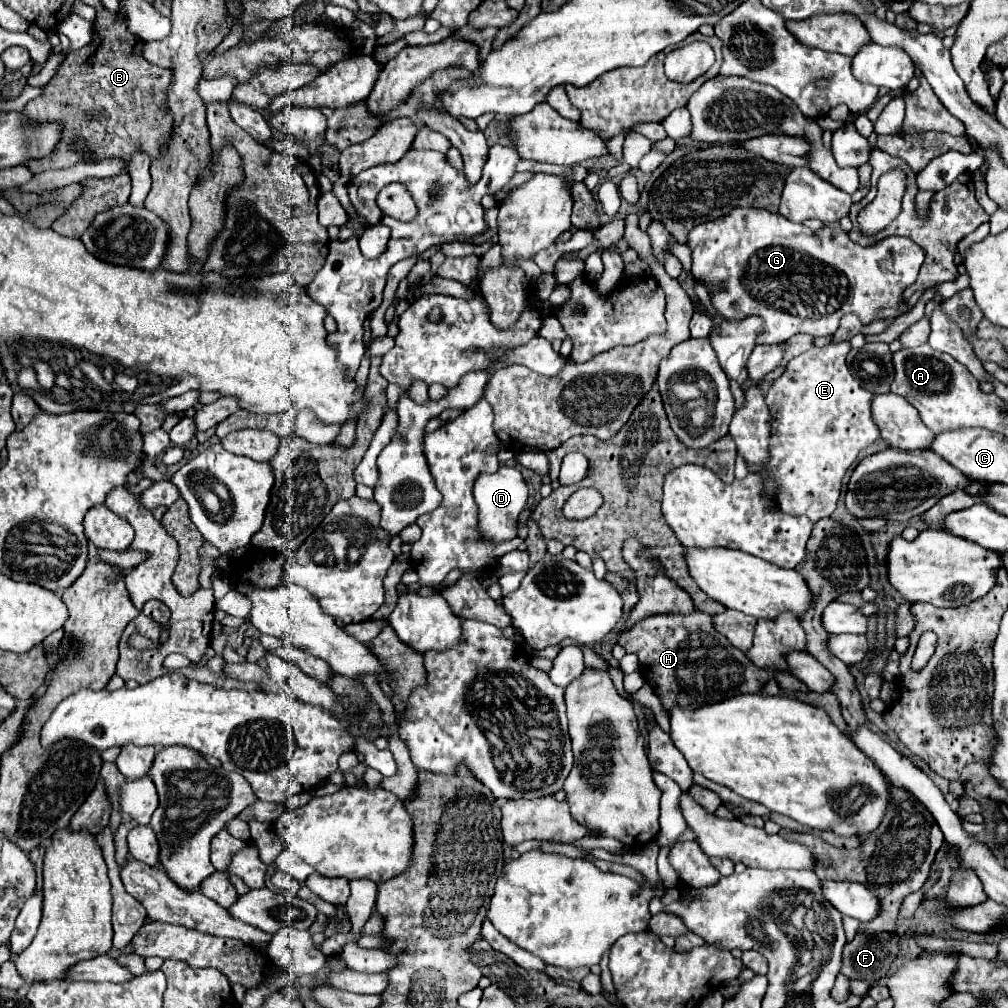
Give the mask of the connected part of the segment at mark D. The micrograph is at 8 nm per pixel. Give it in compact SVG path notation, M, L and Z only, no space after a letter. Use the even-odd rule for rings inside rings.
M500 467L492 475L480 475L473 487L473 496L480 507L480 533L494 543L510 541L516 537L516 521L518 515L524 511L528 501L528 485L522 477L522 473L514 467Z

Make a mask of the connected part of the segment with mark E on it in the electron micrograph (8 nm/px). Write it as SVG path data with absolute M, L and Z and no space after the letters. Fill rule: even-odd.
M850 343L812 347L792 359L778 377L766 405L772 415L770 459L762 471L778 483L778 507L788 515L806 515L812 523L830 517L836 509L842 479L858 453L878 437L878 425L872 419L872 393L862 389L846 367Z

